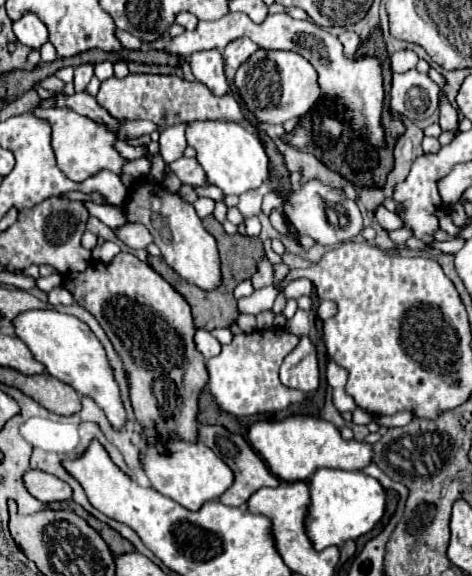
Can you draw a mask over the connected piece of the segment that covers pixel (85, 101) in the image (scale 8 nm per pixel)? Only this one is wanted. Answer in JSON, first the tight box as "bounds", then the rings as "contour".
{"bounds":[41,92,121,132],"contour":[[[87,92],[75,94],[75,96],[59,96],[55,100],[41,100],[41,106],[67,106],[71,110],[75,110],[81,116],[91,118],[95,124],[109,128],[111,132],[119,132],[121,130],[121,122],[117,118],[113,118],[93,96],[89,96]]]}

